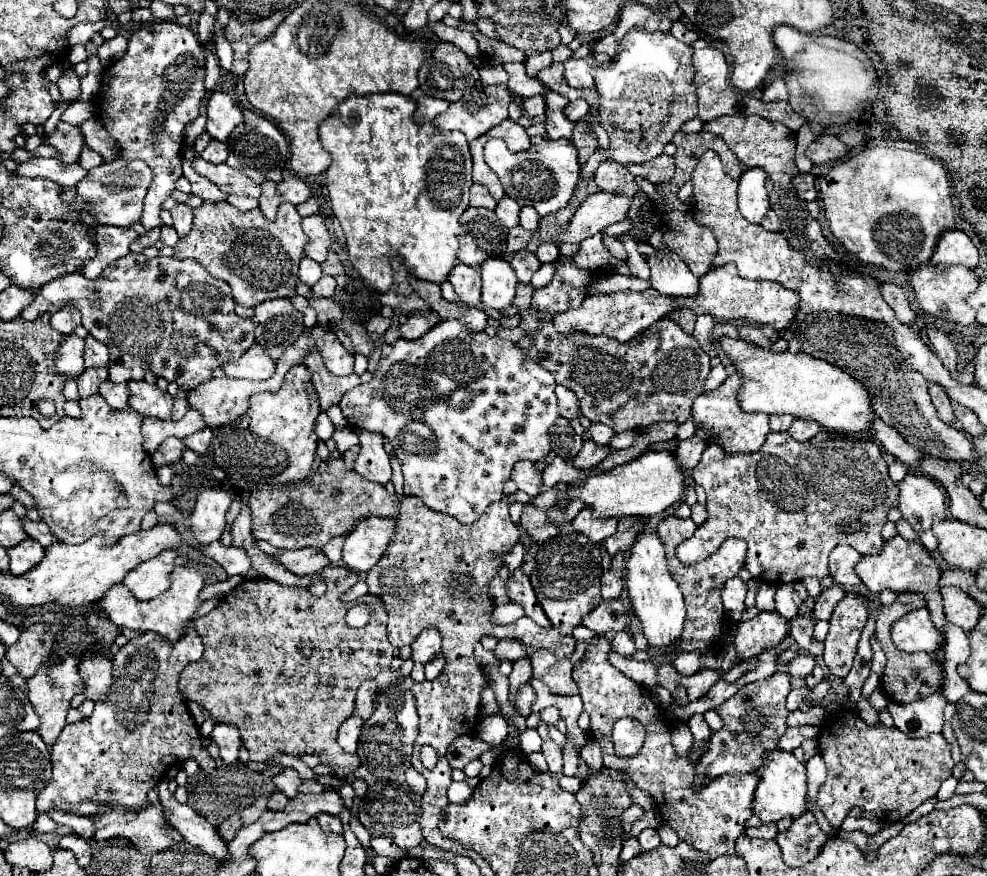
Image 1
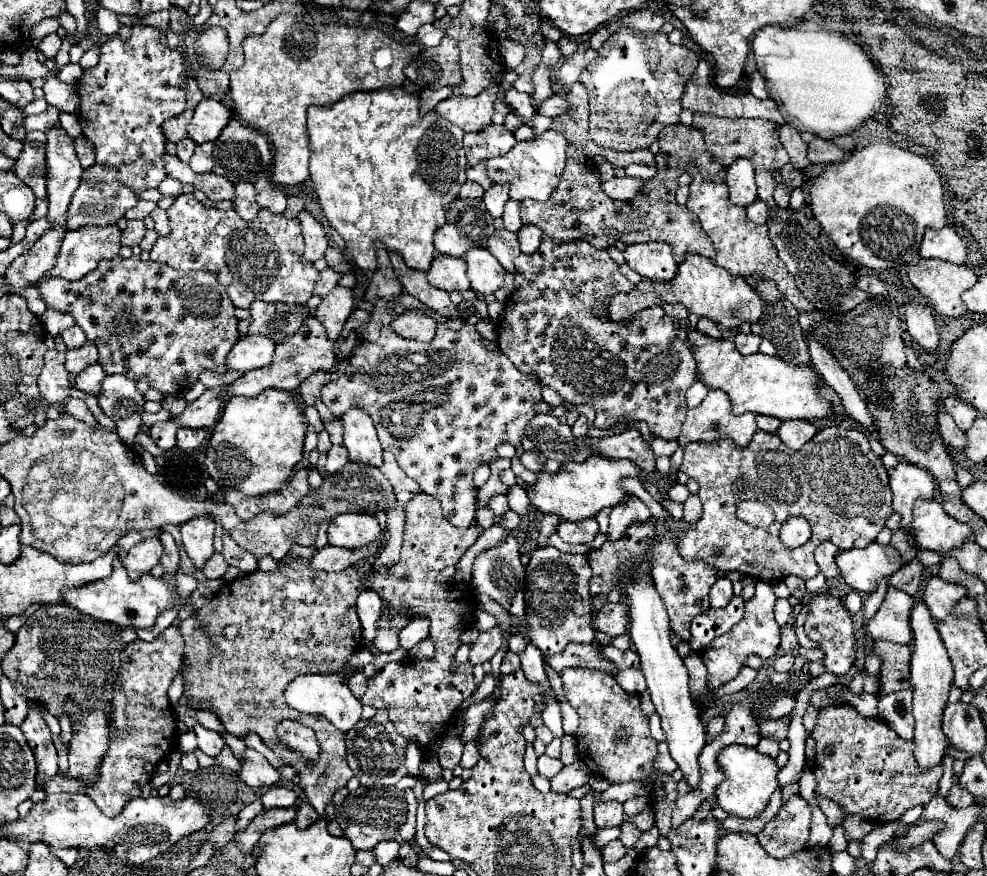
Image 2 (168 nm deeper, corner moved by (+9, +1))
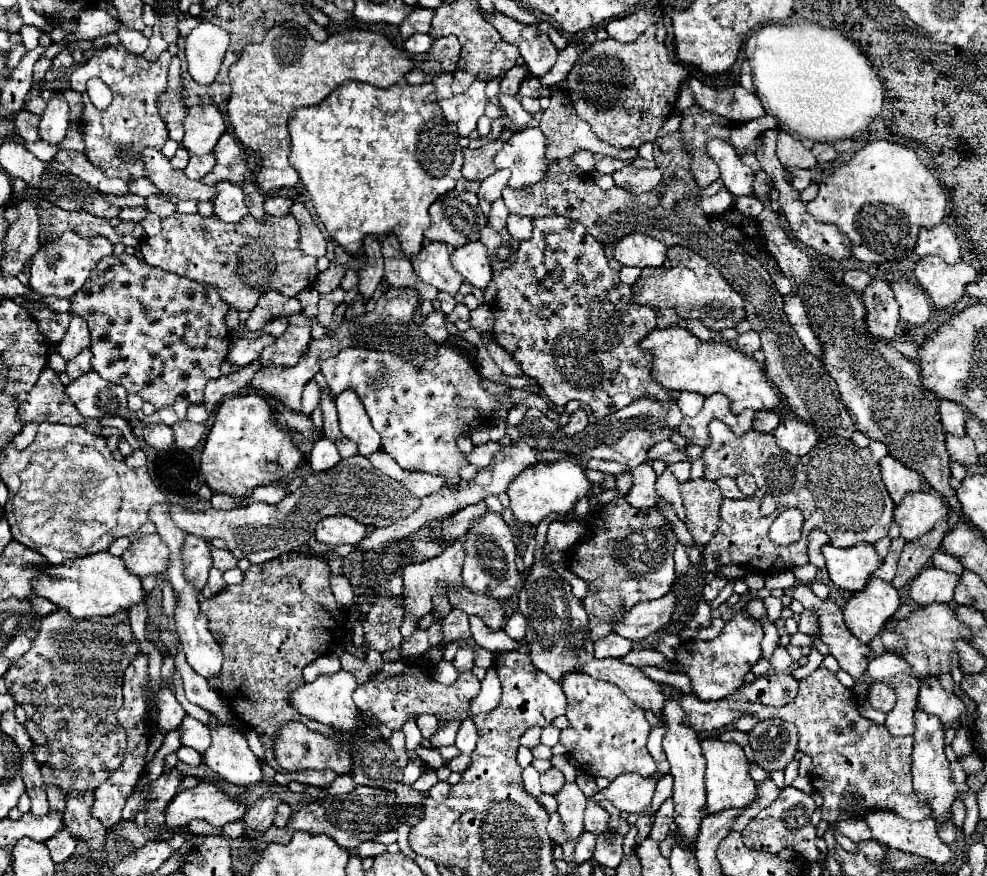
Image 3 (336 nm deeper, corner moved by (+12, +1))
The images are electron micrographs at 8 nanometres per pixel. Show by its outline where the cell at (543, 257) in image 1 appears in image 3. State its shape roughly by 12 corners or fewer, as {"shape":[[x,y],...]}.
{"shape":[[510,215],[508,233],[516,241],[528,241],[532,221]]}

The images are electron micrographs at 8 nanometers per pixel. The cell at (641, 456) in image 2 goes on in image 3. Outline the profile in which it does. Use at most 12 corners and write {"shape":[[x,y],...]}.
{"shape":[[662,441],[648,451],[648,463],[656,459],[670,463],[684,461],[684,449]]}

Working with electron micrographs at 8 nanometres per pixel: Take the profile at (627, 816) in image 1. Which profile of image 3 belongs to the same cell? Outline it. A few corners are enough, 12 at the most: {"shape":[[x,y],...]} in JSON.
{"shape":[[588,801],[584,829],[602,833],[610,829],[610,813]]}

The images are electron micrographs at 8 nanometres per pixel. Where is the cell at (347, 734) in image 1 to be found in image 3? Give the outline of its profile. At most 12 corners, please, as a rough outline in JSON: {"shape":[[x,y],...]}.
{"shape":[[320,675],[290,693],[304,717],[348,733],[356,727],[354,675]]}

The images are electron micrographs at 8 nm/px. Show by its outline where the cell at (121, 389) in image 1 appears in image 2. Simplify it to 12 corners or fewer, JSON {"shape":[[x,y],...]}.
{"shape":[[89,365],[77,373],[75,385],[79,391],[97,395],[105,371]]}

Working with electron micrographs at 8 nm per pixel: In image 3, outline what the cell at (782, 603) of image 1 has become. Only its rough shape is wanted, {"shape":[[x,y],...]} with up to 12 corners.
{"shape":[[778,597],[764,599],[768,617],[776,621],[782,613],[782,601]]}

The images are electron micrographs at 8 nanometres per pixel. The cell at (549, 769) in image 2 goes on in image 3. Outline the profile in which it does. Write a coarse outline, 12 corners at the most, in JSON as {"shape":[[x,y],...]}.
{"shape":[[556,767],[540,775],[542,791],[554,795],[562,789],[562,771]]}

